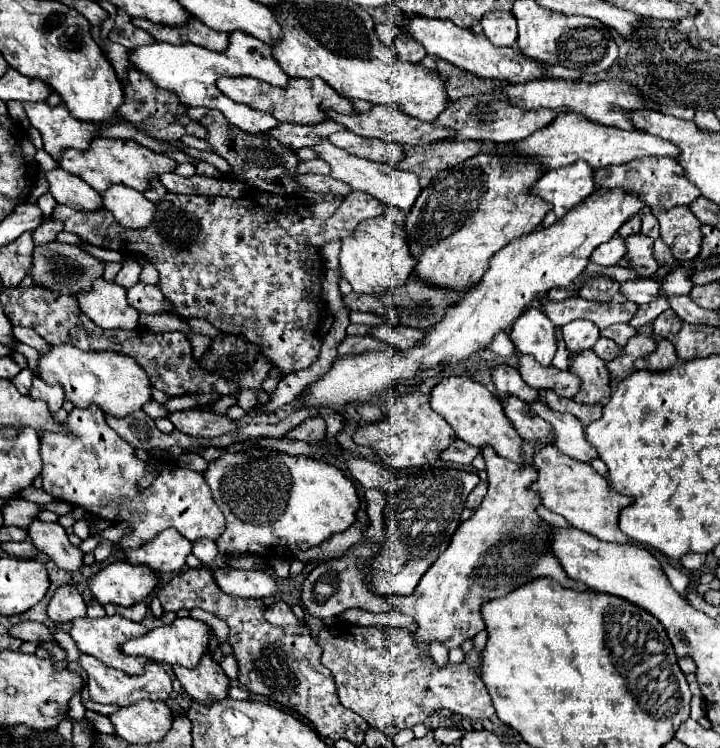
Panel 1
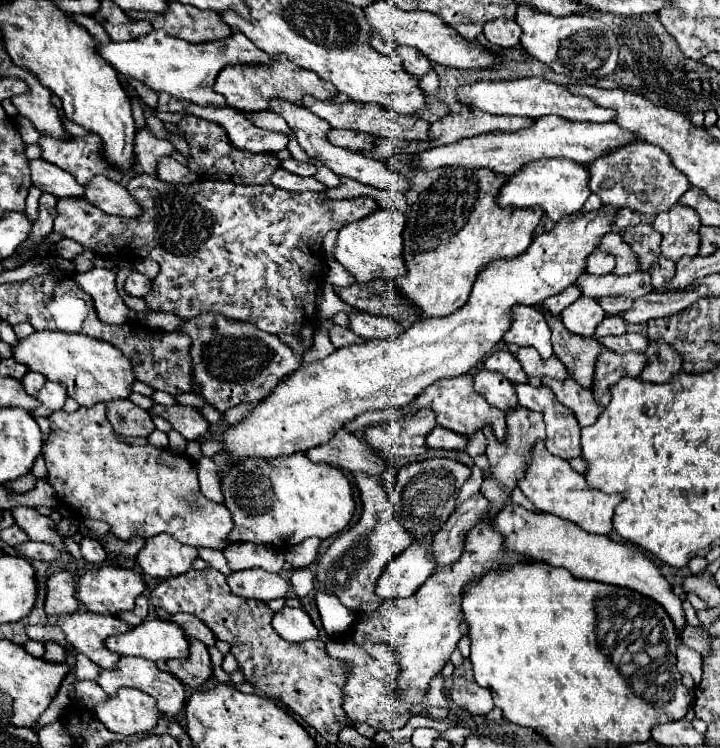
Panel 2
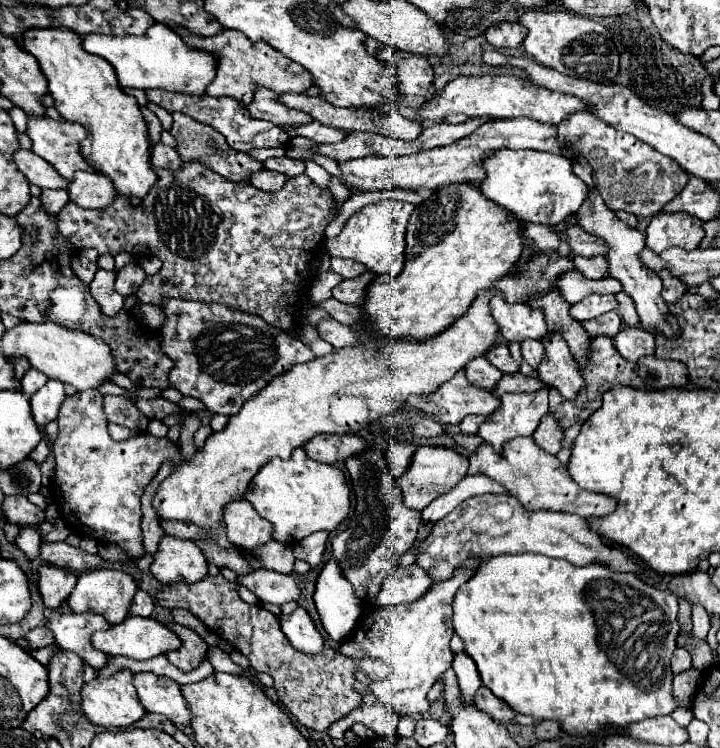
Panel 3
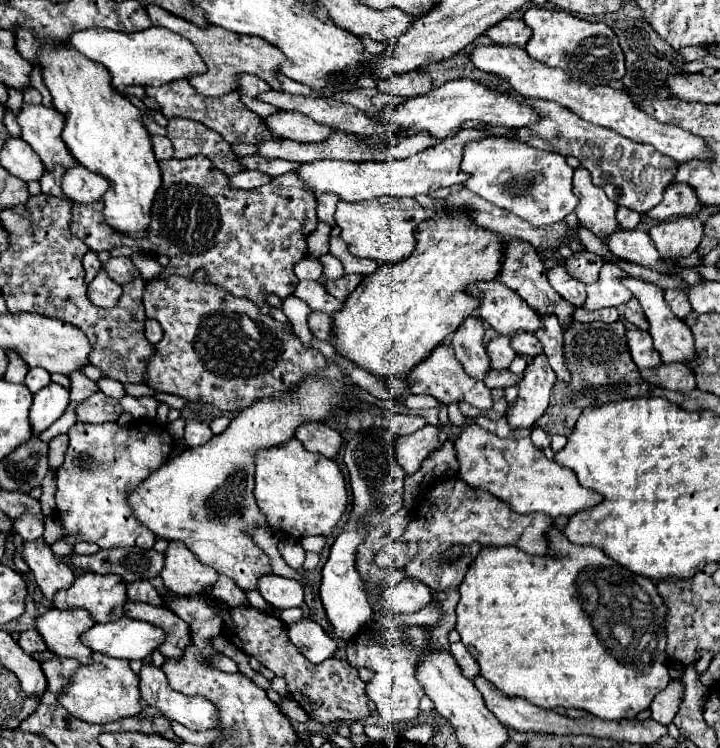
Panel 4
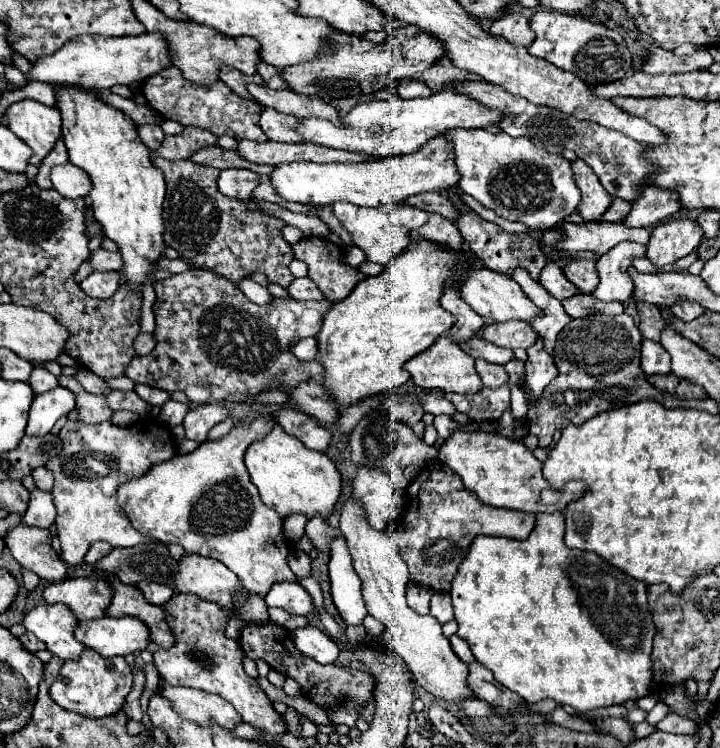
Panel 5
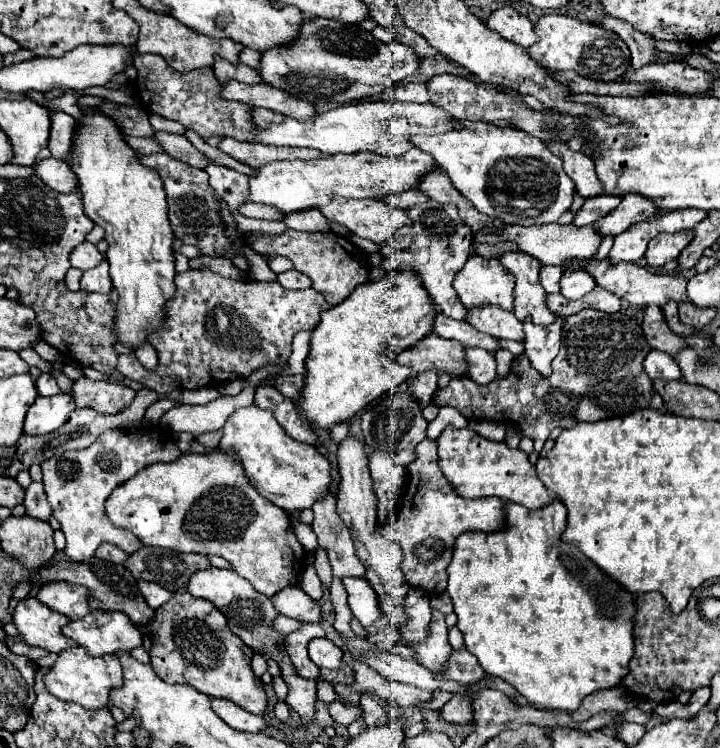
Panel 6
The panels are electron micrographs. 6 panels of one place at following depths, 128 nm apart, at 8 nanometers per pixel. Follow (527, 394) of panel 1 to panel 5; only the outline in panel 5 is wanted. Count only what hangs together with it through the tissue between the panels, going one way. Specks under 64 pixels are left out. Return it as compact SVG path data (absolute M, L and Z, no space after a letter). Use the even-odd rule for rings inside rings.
M472 336L472 338L468 338L466 342L460 342L460 346L466 346L466 348L468 348L466 352L468 352L470 356L474 356L474 358L484 358L484 360L488 360L488 362L492 362L492 364L506 364L508 360L514 358L512 350L500 348L500 346L488 342L488 340L480 338L480 336Z

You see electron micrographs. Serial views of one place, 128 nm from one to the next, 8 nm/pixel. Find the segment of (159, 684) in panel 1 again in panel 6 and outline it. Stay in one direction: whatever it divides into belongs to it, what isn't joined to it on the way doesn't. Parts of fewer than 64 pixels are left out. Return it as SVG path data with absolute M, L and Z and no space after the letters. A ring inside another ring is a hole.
M212 698L212 708L214 712L234 730L244 730L244 732L262 732L266 730L270 724L264 716L260 714L252 714L246 712L244 708L236 706L230 700L222 700L222 698Z

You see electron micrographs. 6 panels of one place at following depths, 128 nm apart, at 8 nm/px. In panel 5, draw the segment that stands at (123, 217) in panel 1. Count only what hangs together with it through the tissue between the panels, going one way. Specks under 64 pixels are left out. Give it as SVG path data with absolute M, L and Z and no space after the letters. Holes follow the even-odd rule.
M70 162L54 166L50 180L54 190L58 190L64 198L84 198L92 188L88 174Z

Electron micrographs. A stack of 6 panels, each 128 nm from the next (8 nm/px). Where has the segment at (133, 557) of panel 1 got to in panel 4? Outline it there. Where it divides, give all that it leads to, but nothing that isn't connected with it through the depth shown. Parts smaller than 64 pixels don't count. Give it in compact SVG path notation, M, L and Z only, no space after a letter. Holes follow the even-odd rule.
M170 542L166 550L166 564L160 576L164 584L180 596L198 596L218 580L218 572L214 568L200 564L184 544L176 542Z

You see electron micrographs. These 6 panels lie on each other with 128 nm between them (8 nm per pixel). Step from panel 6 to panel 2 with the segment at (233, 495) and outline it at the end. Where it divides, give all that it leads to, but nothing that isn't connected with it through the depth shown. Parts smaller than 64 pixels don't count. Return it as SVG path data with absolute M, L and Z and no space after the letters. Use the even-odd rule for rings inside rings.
M600 206L594 212L588 214L576 212L572 216L566 216L564 220L558 220L554 230L540 232L532 240L532 246L528 248L528 252L524 252L524 256L518 256L512 262L500 262L484 268L484 272L480 272L480 276L476 278L468 304L460 308L460 312L454 312L452 316L440 320L420 320L394 340L366 340L364 344L350 344L340 350L334 350L330 356L322 360L310 362L294 370L286 380L280 380L280 384L276 384L262 400L258 400L238 424L230 426L224 432L222 436L224 448L220 452L230 458L220 468L220 474L232 468L240 468L246 458L270 460L290 456L294 452L306 452L314 446L322 446L330 442L338 430L342 430L348 422L352 422L364 412L408 406L418 394L422 394L436 380L468 374L484 356L488 356L494 350L494 346L502 340L504 332L510 328L512 320L510 308L514 304L538 306L546 298L562 292L566 286L572 286L576 282L576 276L584 272L586 256L594 252L596 244L600 242L600 236L610 232L610 224L614 222L616 210L618 208Z

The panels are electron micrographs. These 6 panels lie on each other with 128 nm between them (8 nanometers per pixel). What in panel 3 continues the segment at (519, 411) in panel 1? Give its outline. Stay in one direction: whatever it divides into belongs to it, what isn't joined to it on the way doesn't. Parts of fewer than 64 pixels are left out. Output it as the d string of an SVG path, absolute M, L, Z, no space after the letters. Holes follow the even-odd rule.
M482 354L478 356L476 360L470 360L466 364L466 378L470 380L470 384L478 386L478 388L486 388L486 390L492 390L496 380L502 376L490 362L488 358Z

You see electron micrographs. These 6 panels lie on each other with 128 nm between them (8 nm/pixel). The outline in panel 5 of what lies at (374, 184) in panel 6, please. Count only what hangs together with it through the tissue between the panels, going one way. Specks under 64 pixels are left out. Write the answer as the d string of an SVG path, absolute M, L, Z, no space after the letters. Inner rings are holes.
M434 138L424 144L424 148L418 148L416 152L408 156L392 156L392 158L382 158L382 160L366 160L366 162L350 162L350 164L314 164L314 162L288 162L288 164L278 164L274 166L270 174L272 188L282 200L288 202L302 202L302 204L312 204L312 206L328 206L336 200L348 200L358 206L380 206L380 204L390 204L390 202L402 202L408 196L428 192L428 190L446 190L448 186L458 184L456 176L456 166L454 166L454 156L452 148L448 148L448 142L444 138Z

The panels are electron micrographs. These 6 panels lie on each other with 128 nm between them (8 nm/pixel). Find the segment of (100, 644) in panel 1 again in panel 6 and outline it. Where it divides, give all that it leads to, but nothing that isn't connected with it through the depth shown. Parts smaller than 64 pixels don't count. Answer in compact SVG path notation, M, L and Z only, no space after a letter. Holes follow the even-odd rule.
M28 596L16 604L12 622L18 628L20 638L30 646L38 646L56 654L64 648L76 646L74 640L68 640L62 634L62 626L68 624L68 618L52 612L34 596Z

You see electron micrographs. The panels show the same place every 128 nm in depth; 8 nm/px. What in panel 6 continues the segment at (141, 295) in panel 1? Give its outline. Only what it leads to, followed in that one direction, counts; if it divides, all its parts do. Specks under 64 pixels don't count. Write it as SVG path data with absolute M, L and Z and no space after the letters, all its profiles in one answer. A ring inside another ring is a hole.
M82 242L80 246L76 246L76 248L70 252L70 264L72 264L72 268L90 270L90 268L98 266L100 260L104 260L104 254L100 254L100 252L96 250L96 246L90 244L90 242Z

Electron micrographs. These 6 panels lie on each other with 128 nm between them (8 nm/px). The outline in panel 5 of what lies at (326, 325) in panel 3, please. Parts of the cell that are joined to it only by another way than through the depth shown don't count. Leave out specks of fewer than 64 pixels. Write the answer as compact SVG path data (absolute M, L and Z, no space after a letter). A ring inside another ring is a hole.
M200 268L176 274L168 280L158 280L154 284L156 290L156 348L140 358L132 358L126 366L126 376L134 380L136 384L148 384L152 388L160 388L166 392L182 390L192 402L196 404L208 404L208 402L224 402L234 400L242 402L244 394L258 394L262 390L272 388L292 388L292 384L298 384L300 380L316 378L322 374L320 362L298 362L290 348L294 342L306 336L316 336L322 318L332 306L328 300L294 300L294 298L272 298L272 302L260 306L258 312L248 310L244 312L244 306L250 304L248 298L224 276L216 276L214 272L206 272Z

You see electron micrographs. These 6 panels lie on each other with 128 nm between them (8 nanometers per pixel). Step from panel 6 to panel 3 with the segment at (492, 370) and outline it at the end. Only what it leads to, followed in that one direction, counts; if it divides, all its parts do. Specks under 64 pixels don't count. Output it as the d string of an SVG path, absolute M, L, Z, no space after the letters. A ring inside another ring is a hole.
M516 372L516 374L504 374L504 376L496 382L492 394L494 394L496 398L500 398L500 396L506 394L506 392L536 392L536 390L540 390L542 386L544 386L544 384L542 384L540 380L530 378L530 376L524 376L522 372Z

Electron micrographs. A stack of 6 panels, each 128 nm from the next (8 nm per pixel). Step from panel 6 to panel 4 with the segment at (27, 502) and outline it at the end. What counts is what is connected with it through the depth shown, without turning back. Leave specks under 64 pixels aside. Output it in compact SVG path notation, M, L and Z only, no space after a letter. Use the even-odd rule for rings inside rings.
M24 514L24 516L20 516L20 518L14 520L14 532L20 534L24 542L36 540L44 532L44 522L46 522L46 516L30 516L30 514Z

